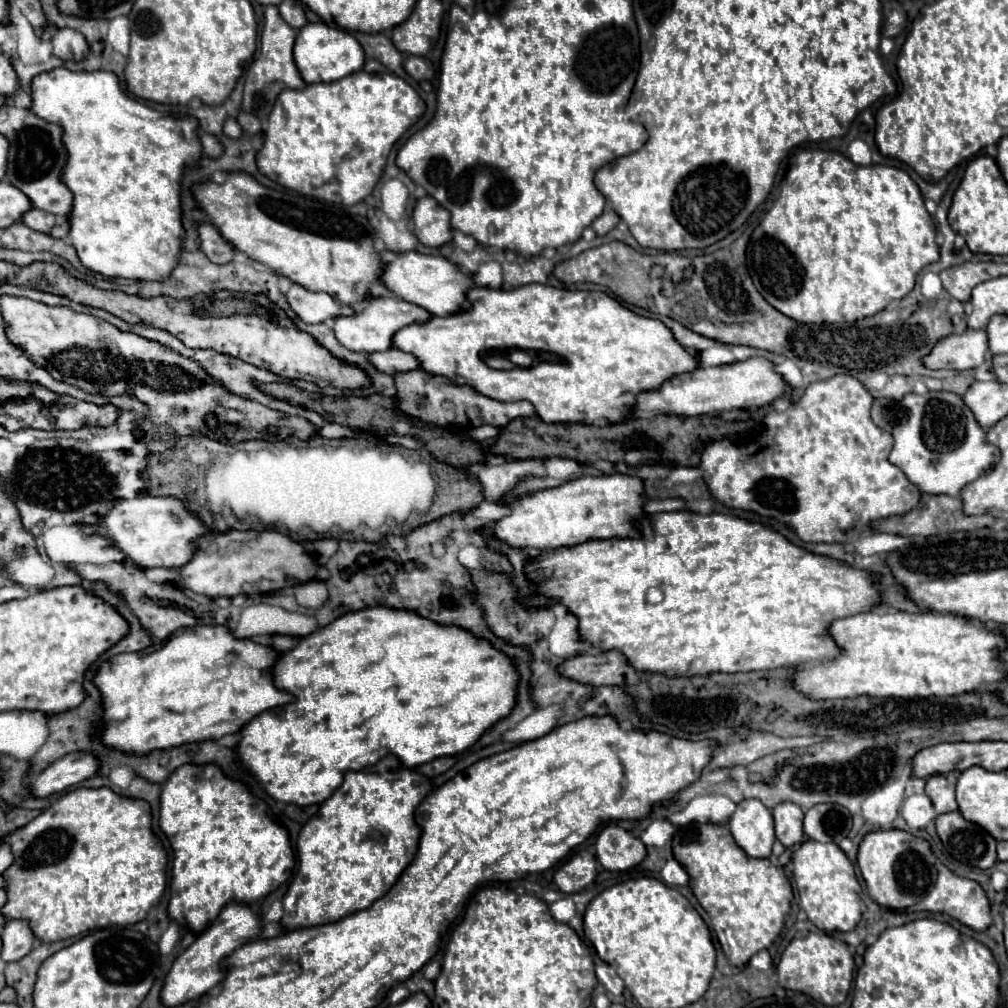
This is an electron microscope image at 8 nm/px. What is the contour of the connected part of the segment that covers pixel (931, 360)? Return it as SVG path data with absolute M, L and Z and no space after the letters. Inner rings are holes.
M966 330L964 334L950 334L940 338L934 348L922 358L922 364L930 370L952 368L972 370L986 362L986 334L982 330Z

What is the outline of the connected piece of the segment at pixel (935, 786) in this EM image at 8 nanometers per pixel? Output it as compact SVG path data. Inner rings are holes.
M940 774L930 776L926 782L926 794L930 796L936 814L946 814L950 810L958 810L958 804L954 798L954 784L950 784L944 776L940 776Z

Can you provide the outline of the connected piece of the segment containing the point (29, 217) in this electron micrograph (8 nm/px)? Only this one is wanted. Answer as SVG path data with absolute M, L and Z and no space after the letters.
M32 208L32 210L24 212L20 220L22 220L28 228L32 228L32 230L36 230L36 232L50 232L50 228L56 224L54 214L44 212L44 210L38 210L38 208Z

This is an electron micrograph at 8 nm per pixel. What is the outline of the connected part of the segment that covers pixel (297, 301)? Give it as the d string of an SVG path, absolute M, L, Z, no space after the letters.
M292 286L284 296L296 316L306 324L320 324L334 318L334 314L346 314L350 310L350 306L338 306L328 294L308 292L302 286Z

